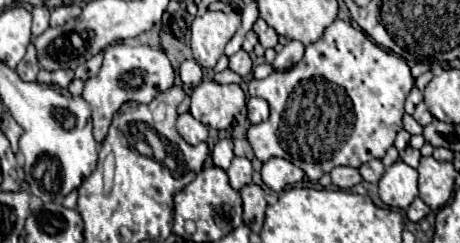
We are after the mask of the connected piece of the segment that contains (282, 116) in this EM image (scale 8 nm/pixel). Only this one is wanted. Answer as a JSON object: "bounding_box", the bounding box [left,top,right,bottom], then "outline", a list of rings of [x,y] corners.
{"bounding_box":[248,20,414,182],"outline":[[[334,20],[320,40],[306,46],[304,58],[286,72],[272,72],[270,76],[248,82],[248,94],[260,96],[270,106],[268,120],[248,128],[248,142],[260,162],[280,156],[304,170],[304,174],[316,182],[324,172],[336,166],[352,166],[370,162],[372,158],[382,158],[386,150],[394,144],[396,132],[402,130],[404,100],[414,86],[408,64],[374,44],[360,28],[344,20]]]}

